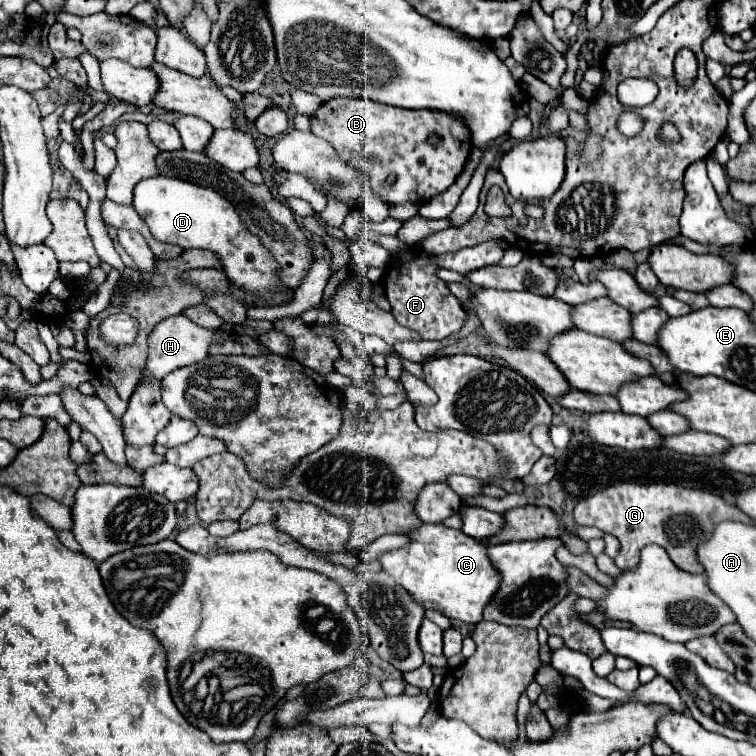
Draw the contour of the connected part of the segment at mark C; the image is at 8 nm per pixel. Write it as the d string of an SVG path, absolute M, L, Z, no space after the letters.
M421 525L409 533L411 543L403 549L381 555L381 567L405 587L425 609L437 609L449 619L475 625L501 581L487 557L487 547L463 531L445 525Z

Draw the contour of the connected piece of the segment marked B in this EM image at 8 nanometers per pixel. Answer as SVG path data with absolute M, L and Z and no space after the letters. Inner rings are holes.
M337 97L321 105L311 117L311 133L329 141L343 161L367 171L371 189L391 205L405 201L421 205L443 193L463 171L471 151L469 129L453 115L429 109L399 109L355 97ZM431 133L439 135L437 145L429 141ZM389 139L393 153L403 157L405 163L405 171L397 173L397 181L391 185L393 189L389 189L389 183L385 181L389 175Z

